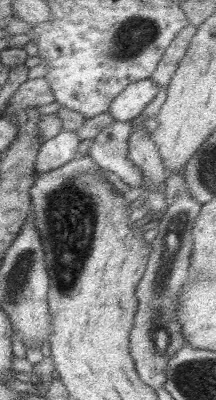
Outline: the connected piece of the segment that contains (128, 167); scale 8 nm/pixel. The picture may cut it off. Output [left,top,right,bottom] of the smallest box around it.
[89,122,144,188]

